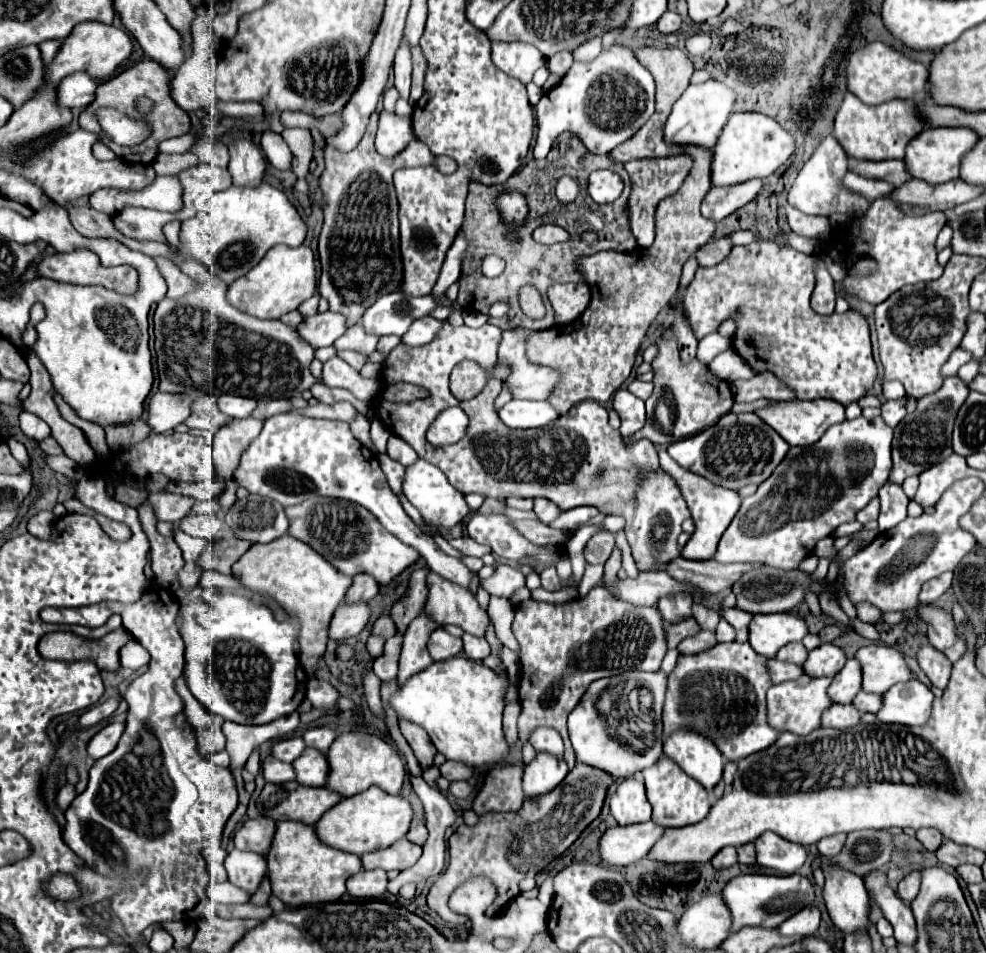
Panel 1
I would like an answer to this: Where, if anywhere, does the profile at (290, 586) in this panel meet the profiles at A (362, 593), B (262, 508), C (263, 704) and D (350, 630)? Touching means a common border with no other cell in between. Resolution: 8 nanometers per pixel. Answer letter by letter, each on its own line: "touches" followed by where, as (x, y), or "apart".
A: touches (348, 590)
B: touches (270, 540)
C: touches (297, 642)
D: touches (331, 618)

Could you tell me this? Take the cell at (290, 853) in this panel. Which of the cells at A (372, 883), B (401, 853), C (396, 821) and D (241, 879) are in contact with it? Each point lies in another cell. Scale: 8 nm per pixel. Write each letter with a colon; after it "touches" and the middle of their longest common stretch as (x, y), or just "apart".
A: touches (348, 880)
B: touches (361, 862)
C: touches (333, 846)
D: touches (266, 865)

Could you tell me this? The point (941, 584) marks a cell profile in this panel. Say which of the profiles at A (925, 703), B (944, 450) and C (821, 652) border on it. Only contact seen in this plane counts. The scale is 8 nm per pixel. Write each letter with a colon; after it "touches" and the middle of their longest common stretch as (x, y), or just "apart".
A: apart
B: apart
C: apart

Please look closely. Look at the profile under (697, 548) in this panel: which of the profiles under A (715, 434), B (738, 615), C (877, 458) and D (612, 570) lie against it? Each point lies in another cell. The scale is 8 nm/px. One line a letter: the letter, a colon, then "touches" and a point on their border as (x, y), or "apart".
A: touches (697, 473)
B: apart
C: touches (727, 528)
D: apart

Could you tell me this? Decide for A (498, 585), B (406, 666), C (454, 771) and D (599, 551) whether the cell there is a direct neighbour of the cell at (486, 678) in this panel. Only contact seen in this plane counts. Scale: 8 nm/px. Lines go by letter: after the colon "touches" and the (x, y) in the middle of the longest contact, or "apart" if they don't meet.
A: apart
B: touches (415, 673)
C: touches (463, 762)
D: apart

